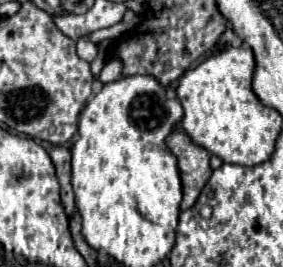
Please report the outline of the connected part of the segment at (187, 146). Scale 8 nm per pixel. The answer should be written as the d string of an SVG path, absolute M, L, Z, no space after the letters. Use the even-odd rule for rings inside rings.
M178 127L178 131L174 131L168 137L166 143L168 143L170 151L178 157L178 167L180 167L180 175L182 175L184 199L182 199L180 207L190 209L196 203L208 177L212 175L212 169L208 165L210 153L204 147L192 143L192 139L184 131L180 131L180 127Z

